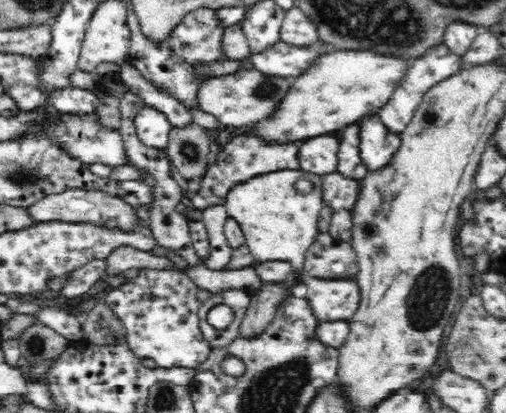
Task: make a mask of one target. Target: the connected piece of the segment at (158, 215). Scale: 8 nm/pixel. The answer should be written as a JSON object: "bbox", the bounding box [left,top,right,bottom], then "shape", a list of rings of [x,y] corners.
{"bbox":[118,87,202,266],"shape":[[[125,87],[124,97],[120,101],[119,107],[121,118],[118,130],[120,137],[122,137],[126,153],[128,153],[130,158],[131,165],[138,166],[140,170],[148,174],[148,180],[145,181],[145,184],[153,190],[153,201],[149,210],[149,226],[158,246],[165,248],[167,251],[171,250],[184,258],[188,262],[188,266],[198,266],[202,262],[194,249],[188,220],[182,213],[178,213],[178,210],[176,210],[176,206],[185,197],[182,195],[182,189],[180,189],[176,180],[172,179],[170,160],[164,150],[145,146],[138,139],[134,119],[141,112],[141,109],[145,107],[146,102],[144,102],[144,98],[140,94],[136,94],[134,90]]]}

